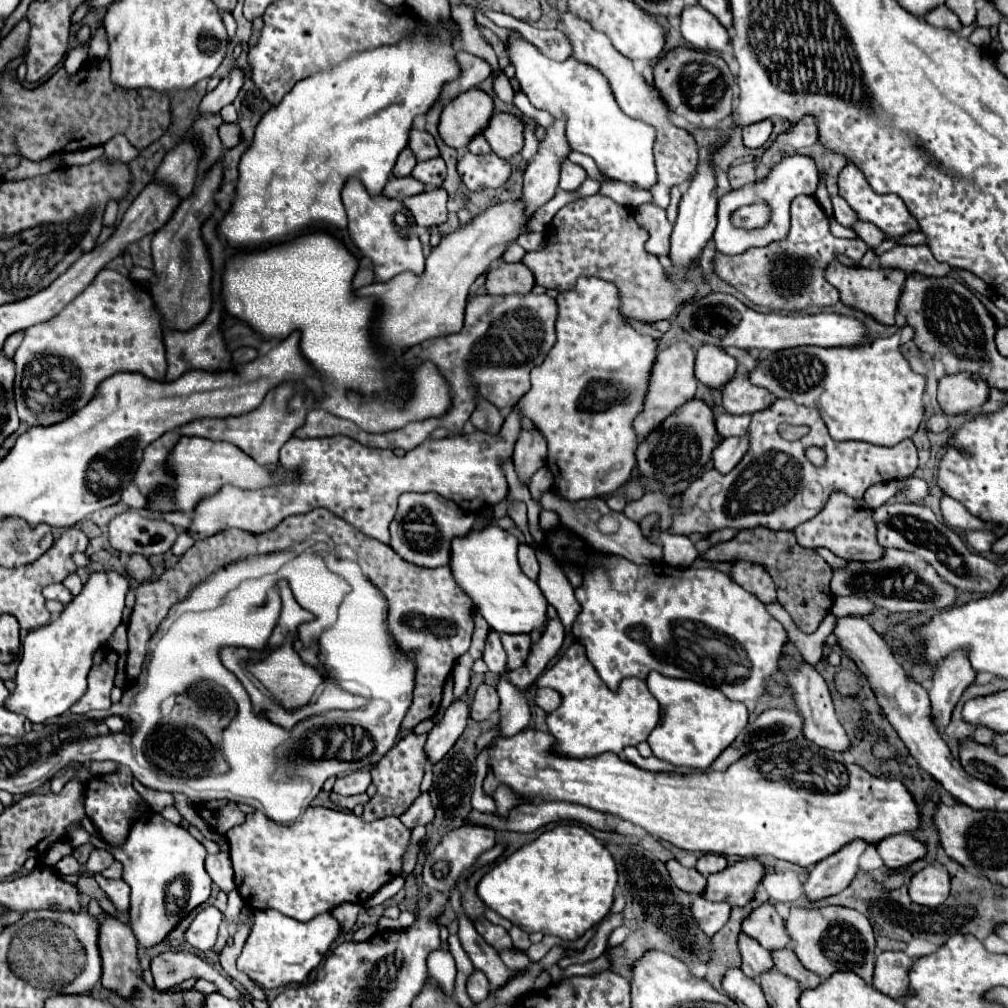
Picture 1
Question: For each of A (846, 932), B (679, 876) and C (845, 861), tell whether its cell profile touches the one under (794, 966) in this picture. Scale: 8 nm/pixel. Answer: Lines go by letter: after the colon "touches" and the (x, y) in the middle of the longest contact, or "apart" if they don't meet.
A: touches (803, 964)
B: apart
C: apart

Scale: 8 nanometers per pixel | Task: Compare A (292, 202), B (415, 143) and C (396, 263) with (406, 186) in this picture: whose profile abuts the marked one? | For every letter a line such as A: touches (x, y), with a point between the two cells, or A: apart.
A: touches (385, 184)
B: apart
C: touches (391, 197)

